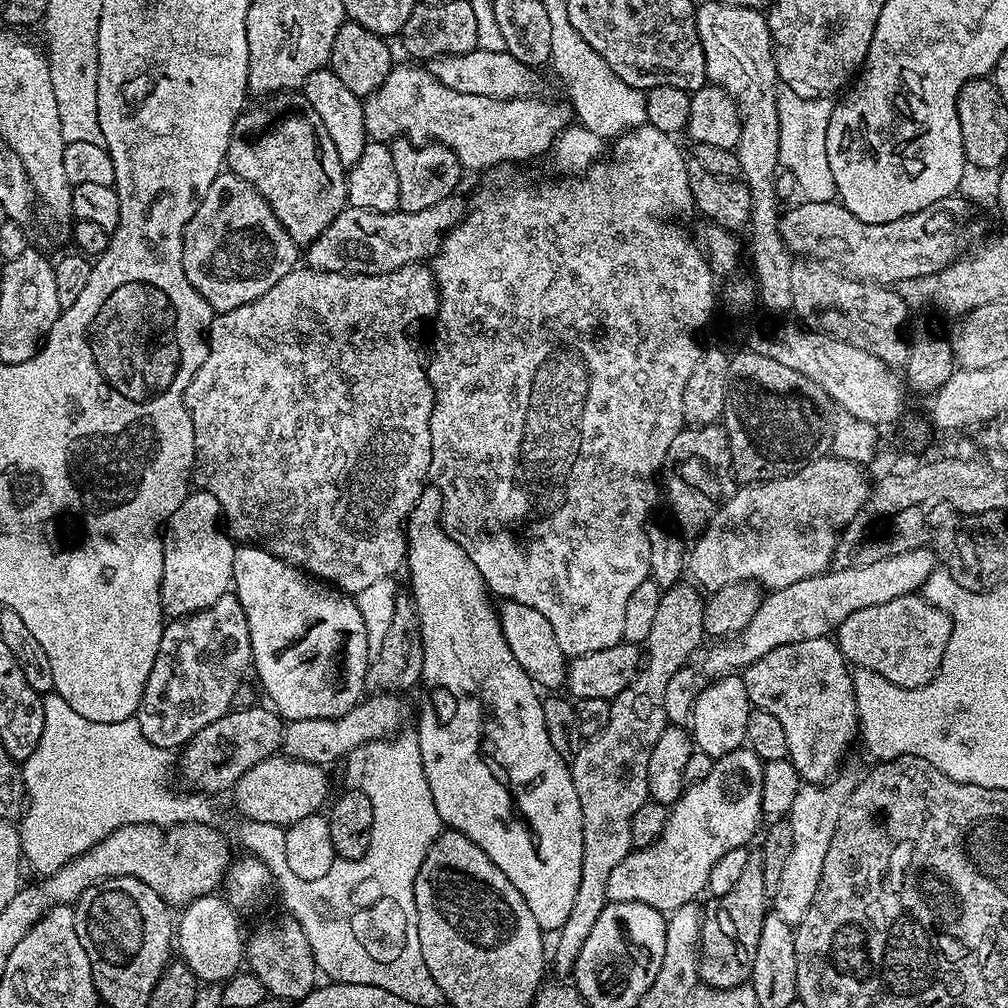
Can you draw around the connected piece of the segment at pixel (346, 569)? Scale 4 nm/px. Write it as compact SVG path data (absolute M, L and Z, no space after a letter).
M300 266L290 274L286 274L286 278L282 278L274 286L270 286L270 290L266 290L266 294L262 294L262 298L258 298L254 302L246 302L246 306L238 306L234 310L219 313L215 317L208 333L208 356L202 362L202 366L198 366L198 370L184 395L184 404L187 406L190 418L194 422L196 463L192 466L192 474L195 487L199 491L209 492L214 494L214 498L218 498L223 519L226 521L226 531L233 541L241 542L240 540L245 540L248 543L245 545L259 546L263 551L269 552L270 555L276 556L279 560L284 560L285 563L291 564L292 567L308 573L309 576L321 582L327 582L339 588L345 594L365 592L367 588L374 586L374 582L378 582L378 578L395 577L399 568L401 571L402 565L406 560L408 515L414 510L414 506L418 502L418 498L422 494L422 490L425 488L426 481L430 476L430 462L432 461L430 418L436 405L436 391L432 389L432 383L428 381L428 370L425 361L420 361L420 356L416 353L416 348L412 345L411 338L408 337L408 327L411 324L418 323L419 320L429 319L428 321L431 321L439 311L440 293L436 291L433 273L429 269L427 272L424 266L409 266L382 276L353 276L343 272L314 272L307 267Z

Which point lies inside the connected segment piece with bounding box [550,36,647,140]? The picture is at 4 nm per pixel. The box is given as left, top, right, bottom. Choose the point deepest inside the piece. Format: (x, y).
(605, 105)

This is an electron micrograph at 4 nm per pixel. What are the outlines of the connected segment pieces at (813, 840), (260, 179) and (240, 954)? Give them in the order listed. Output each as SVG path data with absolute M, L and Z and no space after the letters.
M848 776L835 780L827 786L811 782L801 783L794 798L794 806L786 817L790 826L794 826L794 850L791 851L790 858L783 867L782 878L778 881L774 893L774 908L787 924L793 926L806 918L806 910L810 910L814 894L818 894L818 886L822 882L822 862L826 858L826 850L830 850L830 838L834 838L838 818L844 813L845 803L852 794L854 780Z
M295 91L277 92L259 103L257 108L249 107L236 118L236 124L232 127L232 141L228 144L227 171L257 188L292 241L298 246L307 246L324 233L326 226L330 226L330 222L334 222L334 218L338 218L348 204L346 165L338 158L334 141L330 134L326 134L326 126L322 126L322 118L318 118L303 95Z
M223 895L198 896L181 912L184 913L178 916L178 952L196 975L197 981L224 982L241 971L246 956L246 940L243 935L240 937L240 916L237 910Z

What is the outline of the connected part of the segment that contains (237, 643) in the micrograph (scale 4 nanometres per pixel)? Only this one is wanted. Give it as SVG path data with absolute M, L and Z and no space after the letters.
M234 594L218 598L214 606L189 616L172 618L164 625L164 633L158 642L158 654L154 666L150 666L150 678L146 678L144 693L140 699L140 709L135 720L142 726L142 734L154 742L154 746L169 750L180 750L193 740L210 722L218 722L233 707L236 689L241 687L240 675L249 671L252 663L252 647L248 634L248 623Z

